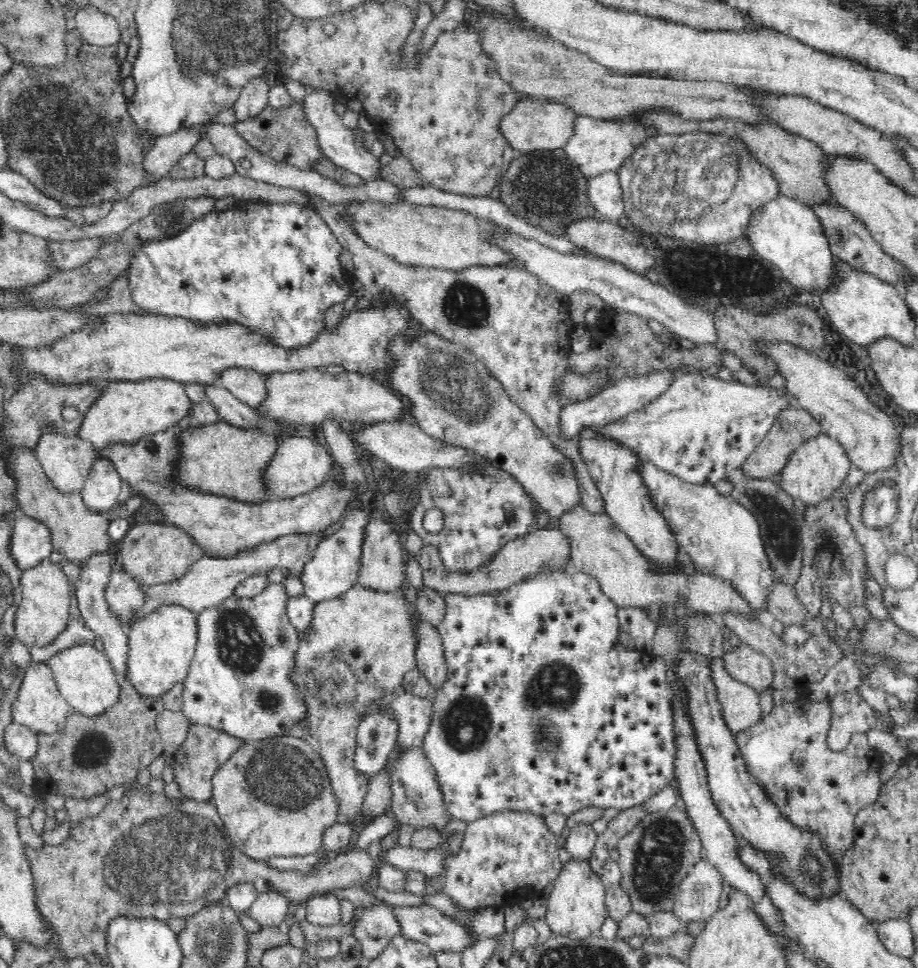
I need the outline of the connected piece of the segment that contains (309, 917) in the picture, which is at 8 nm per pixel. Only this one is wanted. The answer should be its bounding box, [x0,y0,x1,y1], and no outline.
[303,894,341,926]

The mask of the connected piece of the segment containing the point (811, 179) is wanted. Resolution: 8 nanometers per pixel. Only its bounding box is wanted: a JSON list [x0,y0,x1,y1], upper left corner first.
[640,110,845,209]

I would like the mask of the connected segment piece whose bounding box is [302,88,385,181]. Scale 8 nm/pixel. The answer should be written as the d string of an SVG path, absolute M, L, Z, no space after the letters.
M314 88L310 94L306 94L302 101L306 117L310 119L310 124L316 129L318 143L320 143L324 156L330 158L340 168L357 174L363 181L382 178L385 157L376 156L372 149L366 147L366 143L362 141L361 130L348 128L342 123L341 117L334 111L336 101L337 97L330 94L330 91L318 88Z

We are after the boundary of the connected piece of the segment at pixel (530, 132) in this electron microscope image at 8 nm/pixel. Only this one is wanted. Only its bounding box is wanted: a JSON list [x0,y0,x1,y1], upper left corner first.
[500,97,577,153]

